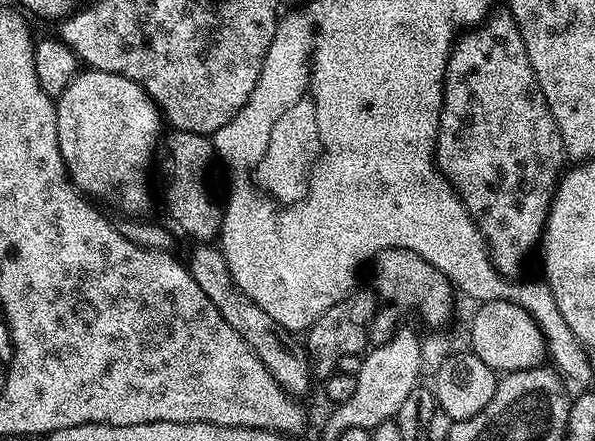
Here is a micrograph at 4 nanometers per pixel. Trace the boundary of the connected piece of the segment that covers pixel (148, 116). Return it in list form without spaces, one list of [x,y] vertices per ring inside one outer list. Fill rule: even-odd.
[[[82,70],[57,97],[56,107],[58,145],[70,183],[87,197],[111,204],[111,209],[144,213],[150,204],[150,159],[155,159],[164,128],[154,99],[132,78]]]

